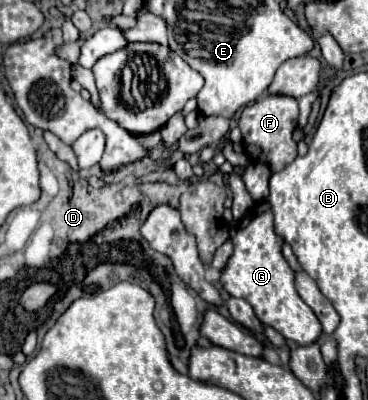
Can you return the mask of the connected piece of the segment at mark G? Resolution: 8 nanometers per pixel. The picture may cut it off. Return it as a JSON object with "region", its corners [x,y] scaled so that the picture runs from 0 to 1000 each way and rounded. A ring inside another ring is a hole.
{"region":[[[707,505],[707,515],[668,535],[630,585],[630,610],[636,635],[598,690],[609,725],[636,745],[663,745],[679,755],[701,800],[755,825],[777,850],[793,850],[810,865],[853,860],[880,825],[848,770],[810,740],[799,720],[799,680],[766,640],[772,600],[745,580],[745,540],[728,505]]]}

